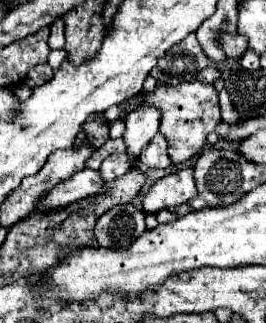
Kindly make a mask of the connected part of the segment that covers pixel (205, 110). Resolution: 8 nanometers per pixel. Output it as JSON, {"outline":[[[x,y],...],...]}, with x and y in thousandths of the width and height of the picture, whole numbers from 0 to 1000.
{"outline":[[[718,251],[718,257],[673,257],[673,263],[605,263],[575,282],[545,288],[530,282],[523,300],[545,300],[523,319],[492,319],[477,344],[508,344],[530,331],[590,331],[605,344],[605,393],[598,406],[628,430],[628,474],[643,486],[650,511],[673,511],[726,480],[741,480],[778,449],[778,418],[808,406],[816,381],[831,375],[831,337],[816,319],[816,282],[786,257]]]}

